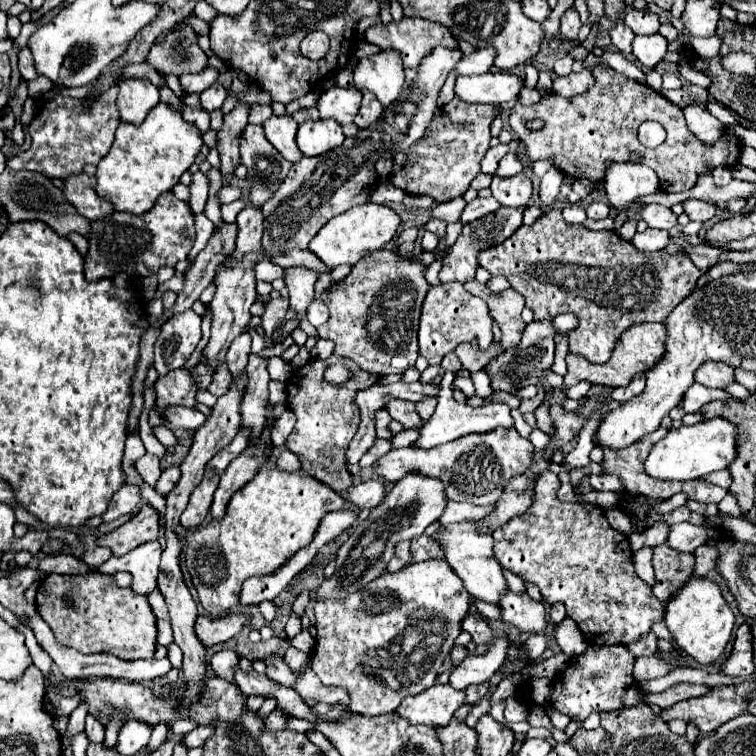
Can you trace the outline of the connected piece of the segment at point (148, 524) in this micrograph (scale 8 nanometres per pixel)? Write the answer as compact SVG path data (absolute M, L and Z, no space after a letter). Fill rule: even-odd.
M143 505L141 511L135 517L131 517L125 525L99 537L95 543L99 547L109 547L111 557L121 557L147 541L155 541L157 533L159 533L157 511L153 511L151 505Z

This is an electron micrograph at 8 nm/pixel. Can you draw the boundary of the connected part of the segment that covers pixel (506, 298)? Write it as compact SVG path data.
M467 281L465 289L471 295L477 295L487 303L489 315L499 325L501 339L497 341L497 347L495 347L497 353L503 353L503 351L509 351L509 349L517 347L519 341L521 341L523 329L525 329L525 321L521 319L521 311L525 307L523 295L517 293L515 289L505 289L501 293L491 293L487 289L487 285L481 285L477 281Z

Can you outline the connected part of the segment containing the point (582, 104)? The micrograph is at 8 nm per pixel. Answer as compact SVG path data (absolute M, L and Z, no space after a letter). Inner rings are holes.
M603 63L593 67L593 77L597 83L583 95L559 97L549 93L531 107L515 103L509 115L509 125L525 143L531 161L551 159L553 165L559 167L567 177L589 177L595 183L603 181L603 171L609 167L609 163L643 163L657 173L661 191L665 193L689 191L697 183L699 175L715 167L735 167L739 163L741 141L729 131L725 131L715 143L701 143L687 129L683 111L667 101L661 93L613 71ZM535 117L545 119L545 127L541 131L529 131L525 127L525 121ZM649 119L661 123L667 131L667 139L657 149L647 149L637 139L639 125Z

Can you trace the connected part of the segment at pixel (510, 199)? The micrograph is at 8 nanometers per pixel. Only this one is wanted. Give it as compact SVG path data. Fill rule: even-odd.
M527 173L515 177L493 175L489 189L493 191L493 197L507 207L527 207L531 199L531 179Z

